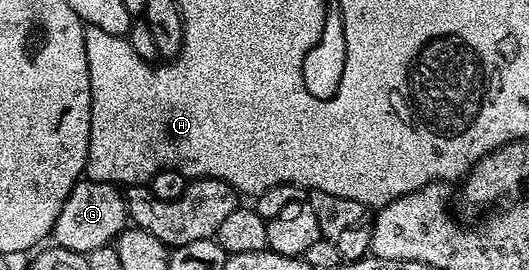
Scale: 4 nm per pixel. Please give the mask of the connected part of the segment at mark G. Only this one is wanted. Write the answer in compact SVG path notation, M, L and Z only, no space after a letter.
M83 178L74 185L54 223L52 240L59 248L91 252L118 239L128 227L125 195L115 185Z

